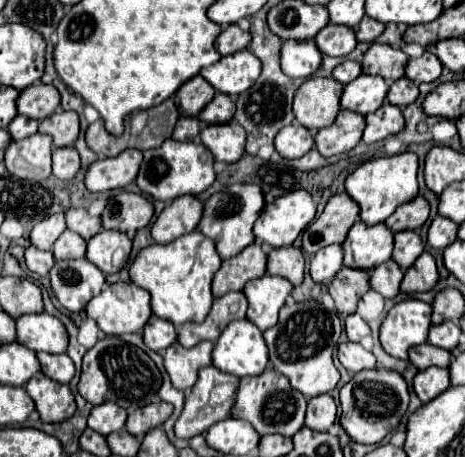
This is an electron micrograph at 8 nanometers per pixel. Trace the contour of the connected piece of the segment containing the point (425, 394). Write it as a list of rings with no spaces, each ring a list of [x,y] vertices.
[[[437,366],[421,370],[413,380],[413,388],[415,394],[421,398],[421,402],[427,404],[449,388],[449,370]]]

